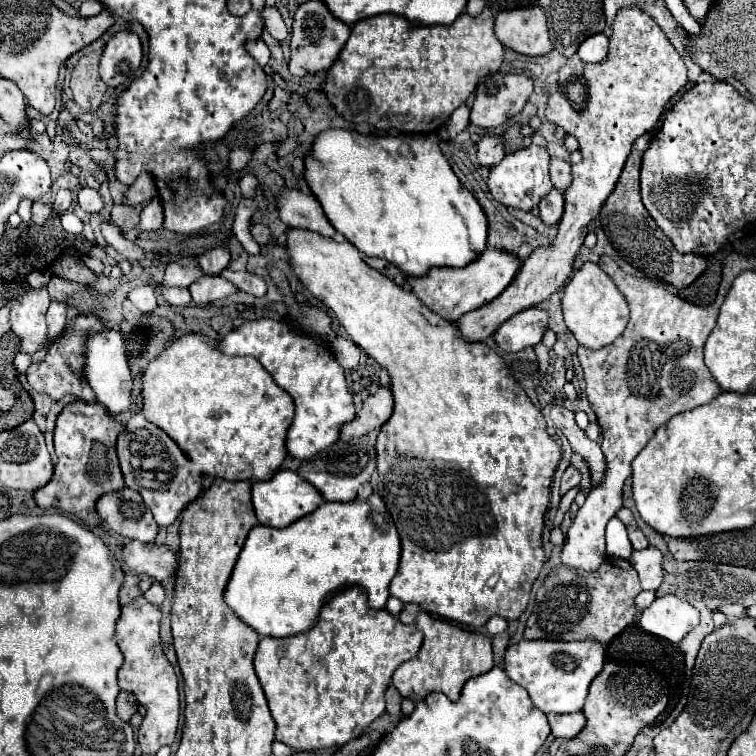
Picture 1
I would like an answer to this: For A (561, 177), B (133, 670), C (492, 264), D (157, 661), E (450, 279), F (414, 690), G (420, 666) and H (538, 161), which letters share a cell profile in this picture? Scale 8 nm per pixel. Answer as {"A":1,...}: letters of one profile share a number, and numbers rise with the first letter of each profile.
{"A":1,"B":2,"C":3,"D":2,"E":3,"F":4,"G":4,"H":5}

